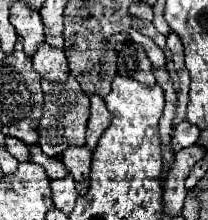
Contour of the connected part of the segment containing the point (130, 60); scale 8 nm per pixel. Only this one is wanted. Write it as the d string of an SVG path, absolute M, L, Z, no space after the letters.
M127 42L119 52L119 64L117 64L119 76L133 78L145 86L155 86L155 72L153 66L143 50L143 46L135 42Z

